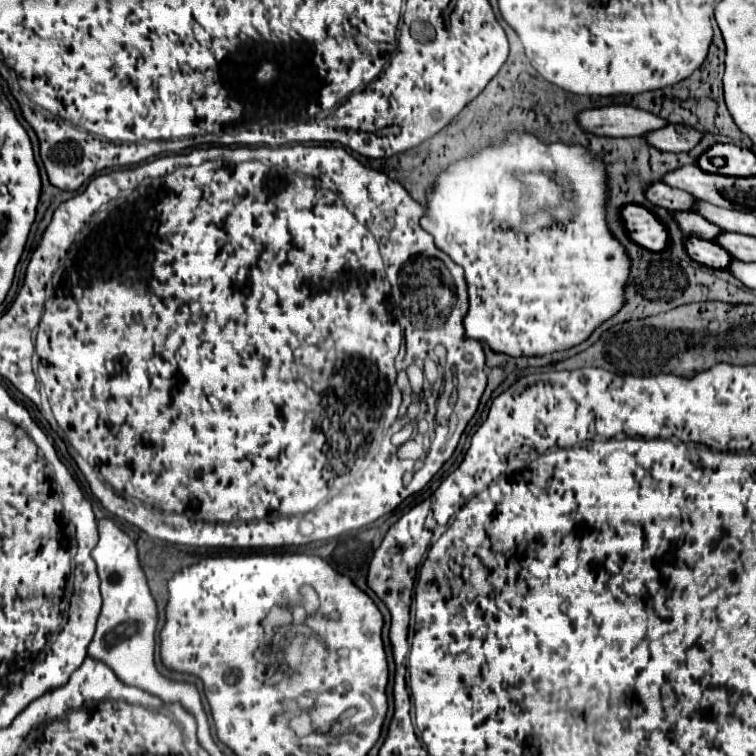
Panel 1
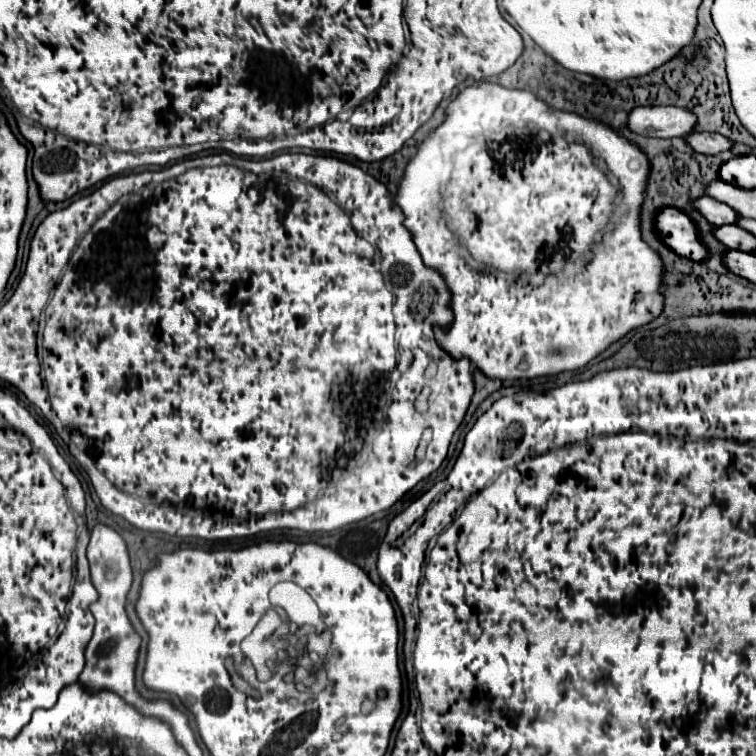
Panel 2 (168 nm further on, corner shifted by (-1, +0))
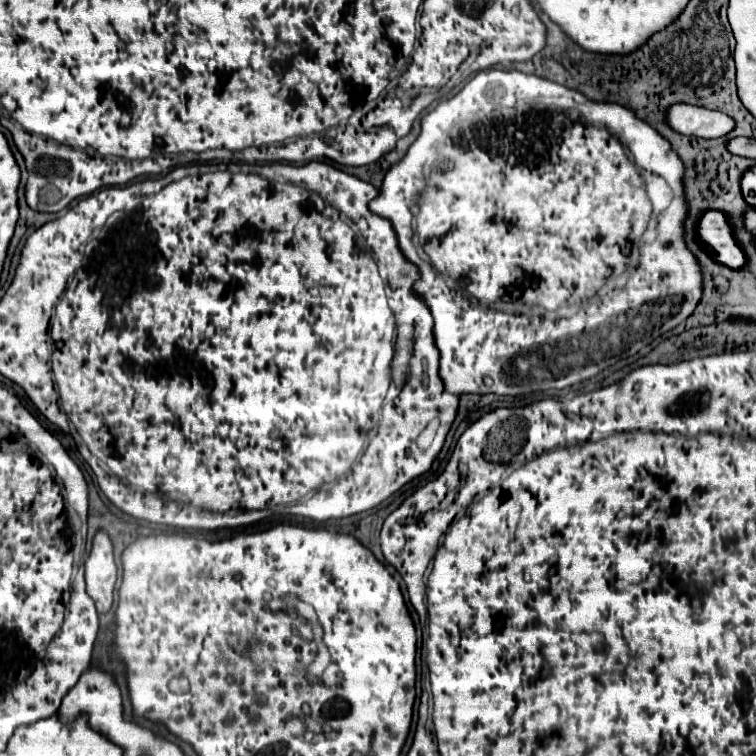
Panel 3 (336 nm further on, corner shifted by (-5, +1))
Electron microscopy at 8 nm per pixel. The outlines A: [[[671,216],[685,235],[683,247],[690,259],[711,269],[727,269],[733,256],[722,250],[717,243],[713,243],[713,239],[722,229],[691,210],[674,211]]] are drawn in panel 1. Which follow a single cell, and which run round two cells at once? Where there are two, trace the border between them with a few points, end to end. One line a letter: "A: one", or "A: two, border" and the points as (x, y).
A: two, border (685, 236), (696, 235), (712, 241)

